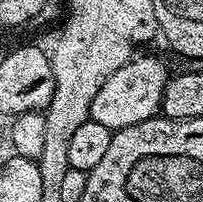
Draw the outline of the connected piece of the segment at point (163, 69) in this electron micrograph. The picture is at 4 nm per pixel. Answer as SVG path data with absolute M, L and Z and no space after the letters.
M134 56L132 61L119 67L119 71L115 71L115 75L111 75L111 79L107 79L103 87L99 87L91 103L90 121L103 123L103 127L116 131L135 123L143 123L161 113L161 100L169 83L171 70L157 57L141 56Z

